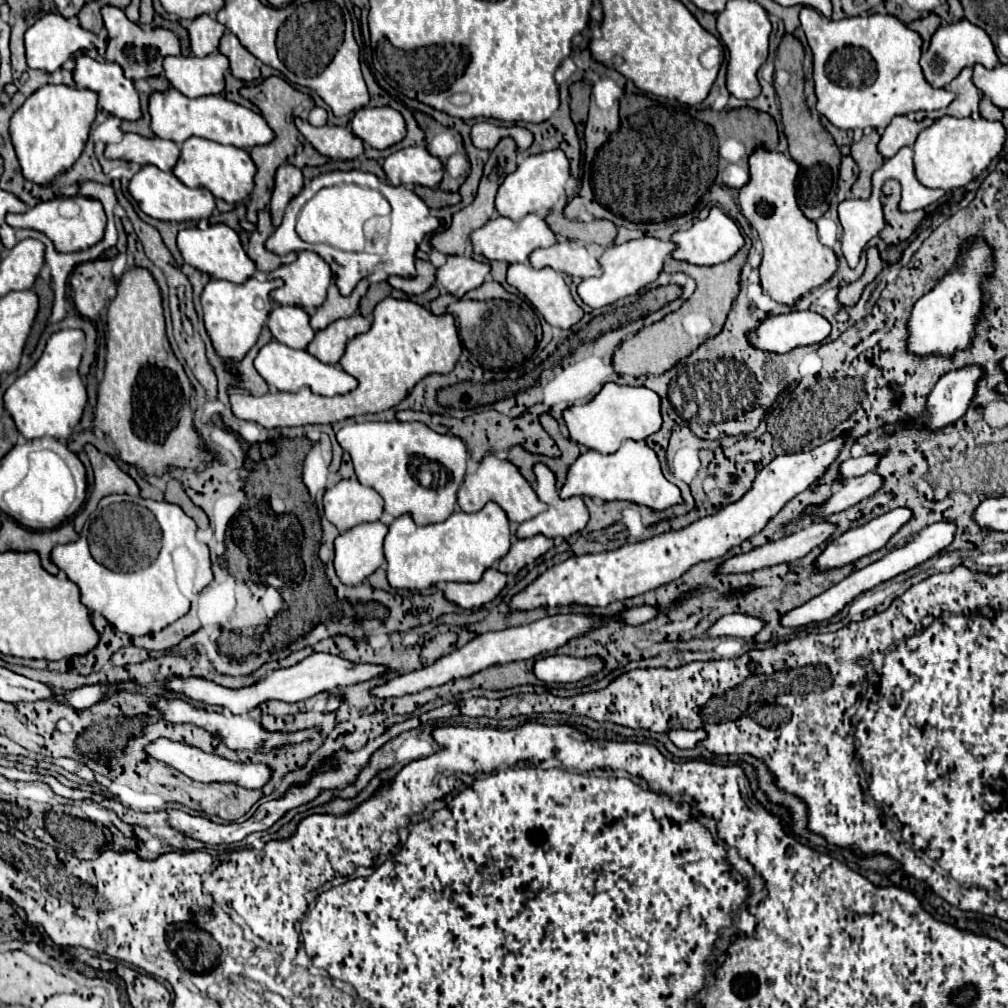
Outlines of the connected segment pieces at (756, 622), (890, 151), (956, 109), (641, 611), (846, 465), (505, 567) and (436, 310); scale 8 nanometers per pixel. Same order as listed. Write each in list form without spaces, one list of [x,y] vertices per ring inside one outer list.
[[[732,613],[732,615],[724,615],[722,619],[718,619],[718,621],[710,627],[710,635],[712,635],[712,637],[724,637],[724,635],[754,637],[762,627],[764,627],[764,623],[762,623],[760,619],[756,619],[756,617]]]
[[[894,117],[892,123],[886,127],[880,143],[878,143],[878,151],[882,157],[892,157],[898,153],[900,147],[904,145],[914,145],[918,133],[922,129],[926,129],[932,121],[930,119],[924,119],[924,121],[914,121],[914,119],[908,119],[908,117]]]
[[[972,67],[962,69],[960,75],[948,87],[956,93],[956,99],[946,109],[930,113],[928,117],[938,119],[942,115],[952,115],[952,117],[972,117],[976,119],[976,107],[978,107],[982,93],[972,83]]]
[[[634,607],[634,609],[628,609],[622,617],[630,625],[640,625],[640,623],[652,619],[654,615],[656,615],[656,611],[652,607]]]
[[[864,455],[858,459],[842,461],[840,469],[838,469],[838,481],[848,481],[852,477],[860,477],[860,475],[872,471],[876,467],[876,461],[878,461],[876,455]]]
[[[534,535],[528,539],[516,539],[504,555],[504,559],[498,561],[498,571],[502,573],[518,573],[528,563],[534,563],[540,555],[544,555],[548,549],[554,547],[554,541],[544,535]]]
[[[442,291],[442,293],[440,293],[440,297],[432,301],[430,311],[432,311],[434,315],[442,315],[442,313],[446,313],[446,311],[448,311],[448,305],[452,303],[452,299],[454,299],[452,295],[448,295],[446,291]]]

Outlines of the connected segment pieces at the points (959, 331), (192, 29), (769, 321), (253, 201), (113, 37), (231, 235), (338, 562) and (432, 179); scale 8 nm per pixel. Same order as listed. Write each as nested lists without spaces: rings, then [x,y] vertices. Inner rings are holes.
[[[974,241],[968,251],[962,255],[962,263],[958,269],[950,271],[942,281],[924,295],[912,309],[910,321],[908,321],[908,347],[912,353],[918,355],[930,355],[930,353],[948,353],[970,347],[970,339],[974,335],[974,325],[980,315],[982,307],[982,293],[980,283],[986,273],[994,269],[992,263],[992,251],[986,245],[986,241]]]
[[[200,15],[190,21],[188,33],[190,33],[190,47],[196,57],[206,57],[218,51],[218,41],[222,33],[226,31],[224,25],[220,25],[212,15]]]
[[[792,311],[766,317],[748,333],[748,343],[760,351],[788,353],[796,347],[822,343],[830,333],[830,323],[812,311]]]
[[[268,77],[264,79],[260,85],[254,85],[254,87],[244,87],[242,89],[242,95],[252,101],[262,117],[266,119],[266,123],[270,125],[270,129],[276,133],[276,139],[266,145],[266,147],[252,147],[250,149],[250,155],[252,155],[252,161],[256,163],[256,183],[254,183],[254,191],[250,195],[250,203],[248,203],[248,215],[246,219],[250,223],[256,223],[256,215],[260,209],[264,209],[268,203],[270,203],[270,195],[272,195],[272,189],[274,189],[274,179],[272,175],[276,173],[276,169],[292,155],[292,153],[298,153],[302,151],[302,143],[304,143],[304,137],[298,133],[296,125],[294,125],[294,117],[296,115],[302,115],[306,117],[312,107],[314,107],[314,101],[310,95],[294,89],[290,83],[286,83],[282,77]]]
[[[104,7],[102,9],[102,17],[104,17],[104,27],[108,31],[108,47],[106,47],[106,59],[114,61],[122,67],[124,75],[128,79],[142,79],[142,77],[154,77],[154,75],[162,75],[164,67],[162,61],[168,55],[180,55],[180,41],[178,37],[168,31],[168,29],[142,29],[136,23],[132,23],[122,9],[118,7]]]
[[[224,223],[208,225],[208,229],[204,229],[204,231],[198,227],[190,227],[190,229],[180,231],[178,233],[178,249],[184,257],[184,263],[188,263],[194,269],[208,273],[210,277],[216,277],[216,279],[244,283],[244,279],[250,279],[256,271],[256,263],[252,263],[252,259],[248,259],[246,251],[242,249],[238,233]]]
[[[380,521],[360,523],[334,541],[334,569],[342,583],[360,585],[384,563],[382,541],[388,527]]]
[[[406,147],[384,159],[384,173],[392,185],[436,187],[442,181],[442,161],[426,147]]]

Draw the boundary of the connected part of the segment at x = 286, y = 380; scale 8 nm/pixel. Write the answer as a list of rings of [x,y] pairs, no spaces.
[[[270,341],[260,349],[258,357],[254,359],[254,367],[270,387],[274,385],[278,391],[286,391],[286,393],[296,393],[306,387],[316,395],[334,397],[334,395],[346,395],[358,387],[358,381],[352,375],[348,375],[344,369],[336,365],[326,365],[316,357],[312,357],[308,351],[290,349],[278,341]]]

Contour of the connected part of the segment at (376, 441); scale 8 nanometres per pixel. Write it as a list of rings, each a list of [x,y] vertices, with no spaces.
[[[352,423],[336,433],[340,447],[352,457],[356,477],[384,499],[384,511],[394,517],[412,515],[416,525],[448,519],[466,475],[468,449],[456,435],[440,435],[422,423]]]

